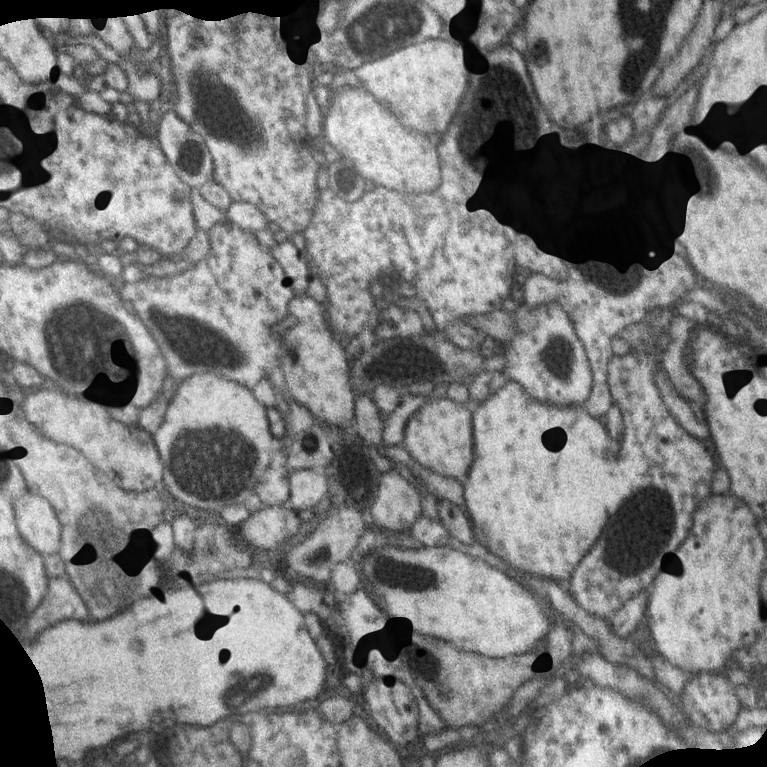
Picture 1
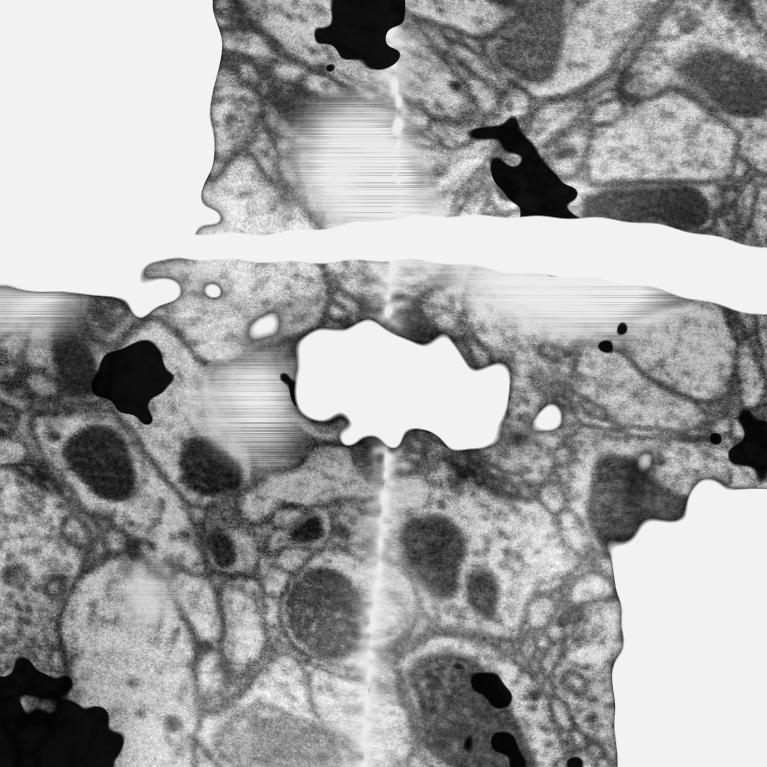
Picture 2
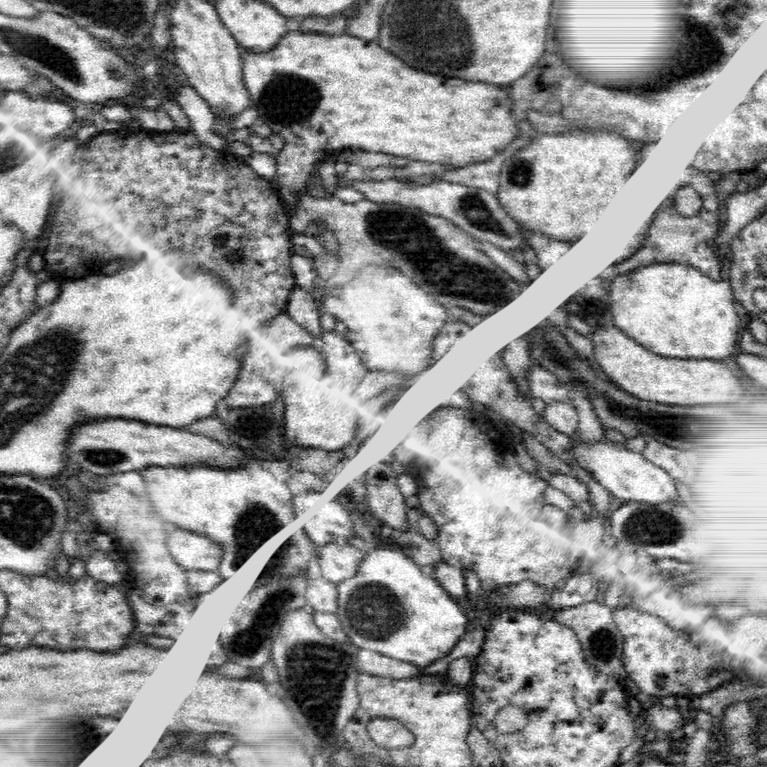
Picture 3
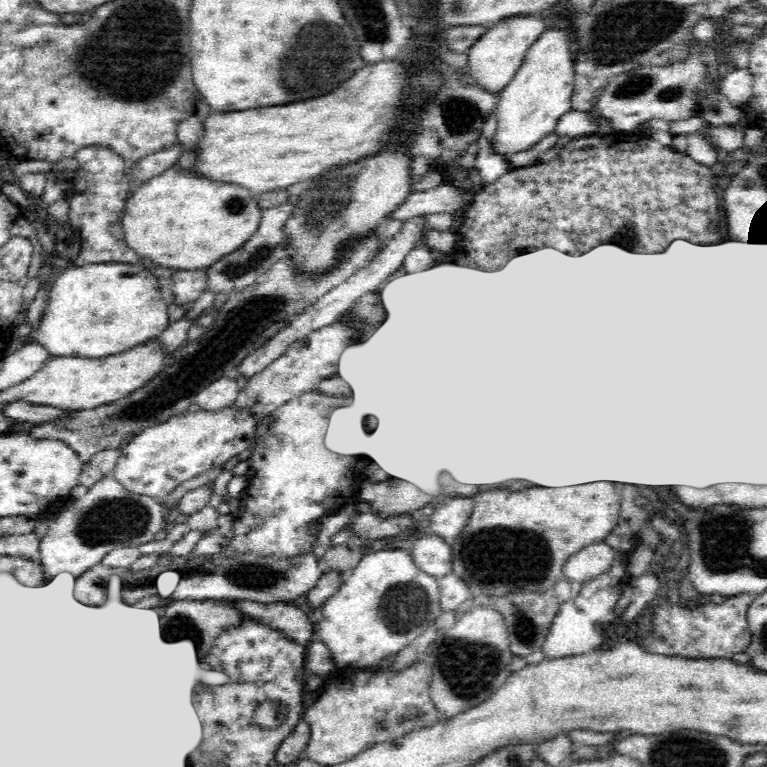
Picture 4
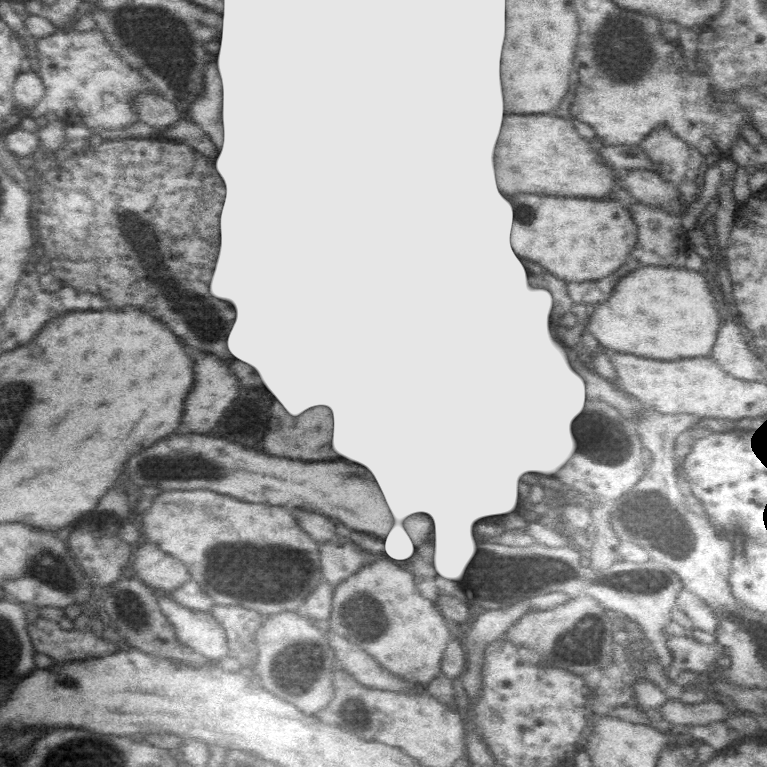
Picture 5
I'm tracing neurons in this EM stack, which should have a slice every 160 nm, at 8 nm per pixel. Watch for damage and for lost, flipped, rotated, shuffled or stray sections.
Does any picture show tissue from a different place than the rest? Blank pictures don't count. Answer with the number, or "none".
none

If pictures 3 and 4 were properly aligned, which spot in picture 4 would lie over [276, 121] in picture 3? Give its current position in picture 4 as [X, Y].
[477, 132]

